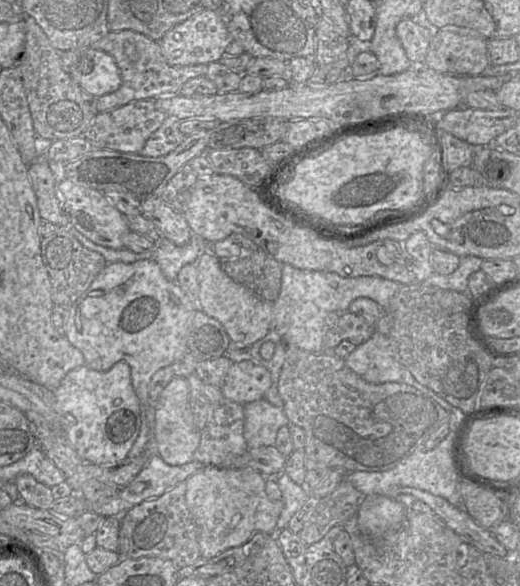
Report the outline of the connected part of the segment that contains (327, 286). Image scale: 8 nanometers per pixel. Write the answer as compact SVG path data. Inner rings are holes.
M282 264L281 287L275 301L270 331L251 346L240 349L248 351L246 360L261 361L270 358L276 344L283 339L300 350L309 353L324 353L323 338L340 314L347 312L352 301L369 298L387 309L390 300L402 287L398 282L379 276L359 276L344 278L336 273L298 269L290 264Z

